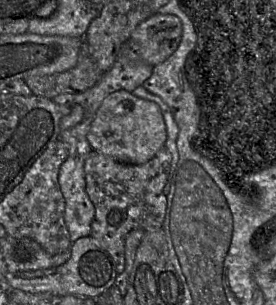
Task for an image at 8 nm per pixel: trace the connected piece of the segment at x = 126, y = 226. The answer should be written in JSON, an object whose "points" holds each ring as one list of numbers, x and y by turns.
{"points":[[165,147,142,165,121,163,96,151,92,151,85,160,86,191,95,207,90,237,94,238,100,247,109,253,118,274,122,273,125,268,125,238,127,234,134,229,156,231,163,228,167,210,167,197,163,194,163,188,170,172,171,161,172,156]]}

